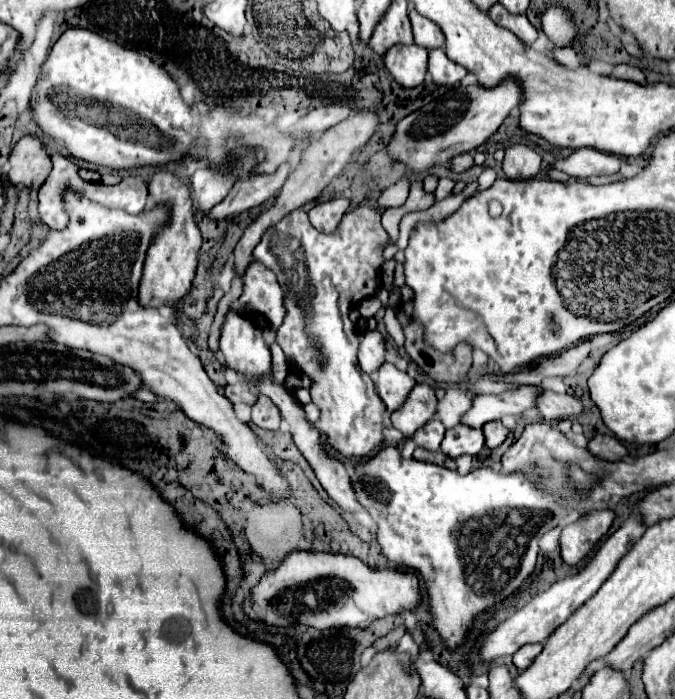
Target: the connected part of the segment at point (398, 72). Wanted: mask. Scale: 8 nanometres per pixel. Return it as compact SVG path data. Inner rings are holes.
M416 44L390 48L384 56L384 64L392 78L404 88L416 88L424 82L428 72L428 50Z

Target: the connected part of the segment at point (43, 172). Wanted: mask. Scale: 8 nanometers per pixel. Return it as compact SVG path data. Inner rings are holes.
M24 136L18 140L10 154L12 170L8 174L12 184L24 184L28 188L40 188L52 170L46 146L36 136Z

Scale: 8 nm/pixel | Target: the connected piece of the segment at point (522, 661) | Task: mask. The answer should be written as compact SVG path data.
M526 644L526 646L522 646L516 654L514 654L514 666L522 672L522 670L526 670L534 660L536 660L536 656L542 652L542 648L544 648L544 644Z

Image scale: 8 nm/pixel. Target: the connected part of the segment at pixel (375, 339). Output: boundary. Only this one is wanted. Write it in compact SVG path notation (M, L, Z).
M378 330L368 332L358 348L358 364L362 372L374 374L384 364L384 354L386 354L386 348L384 348L382 334Z

